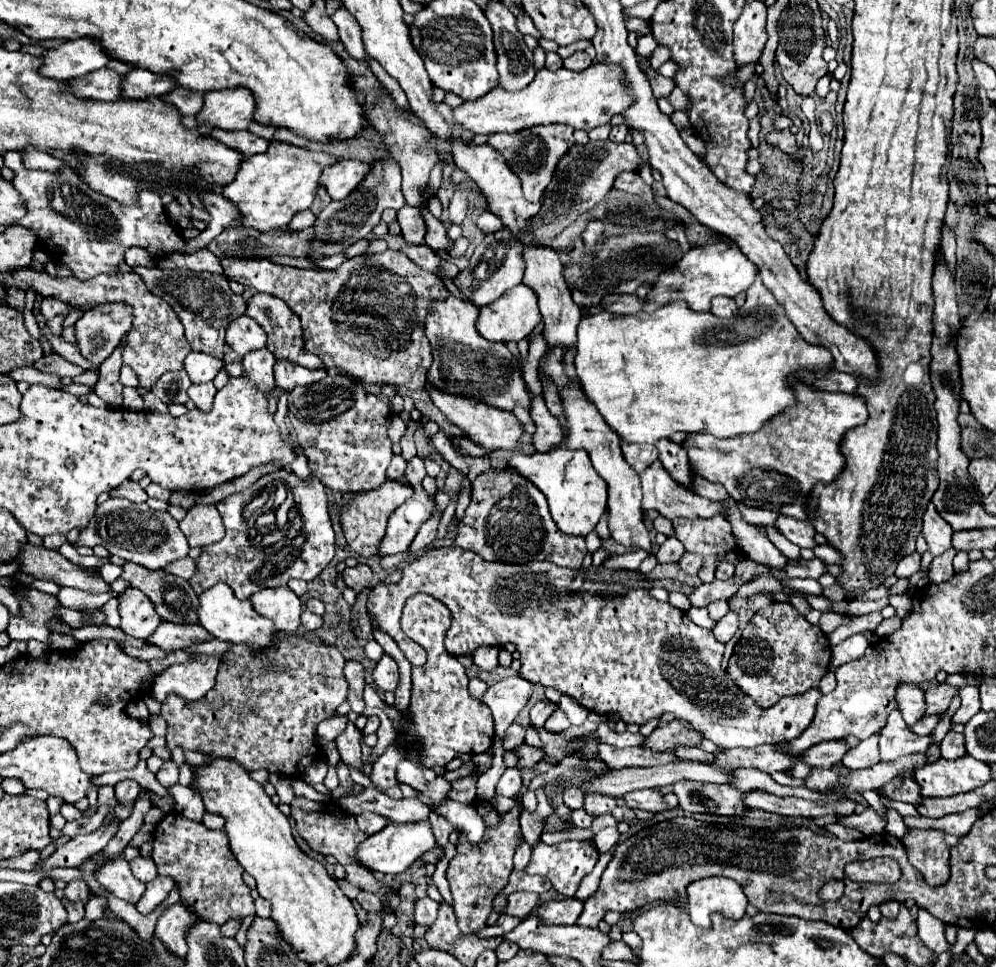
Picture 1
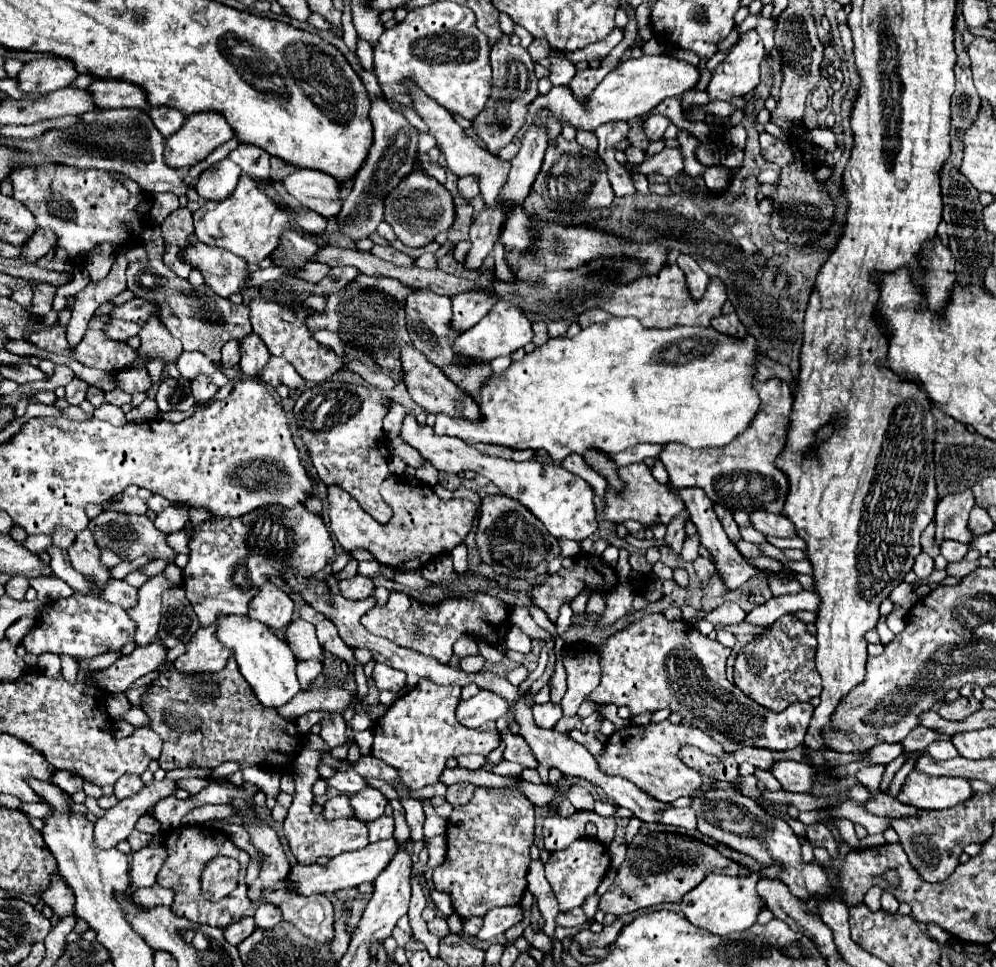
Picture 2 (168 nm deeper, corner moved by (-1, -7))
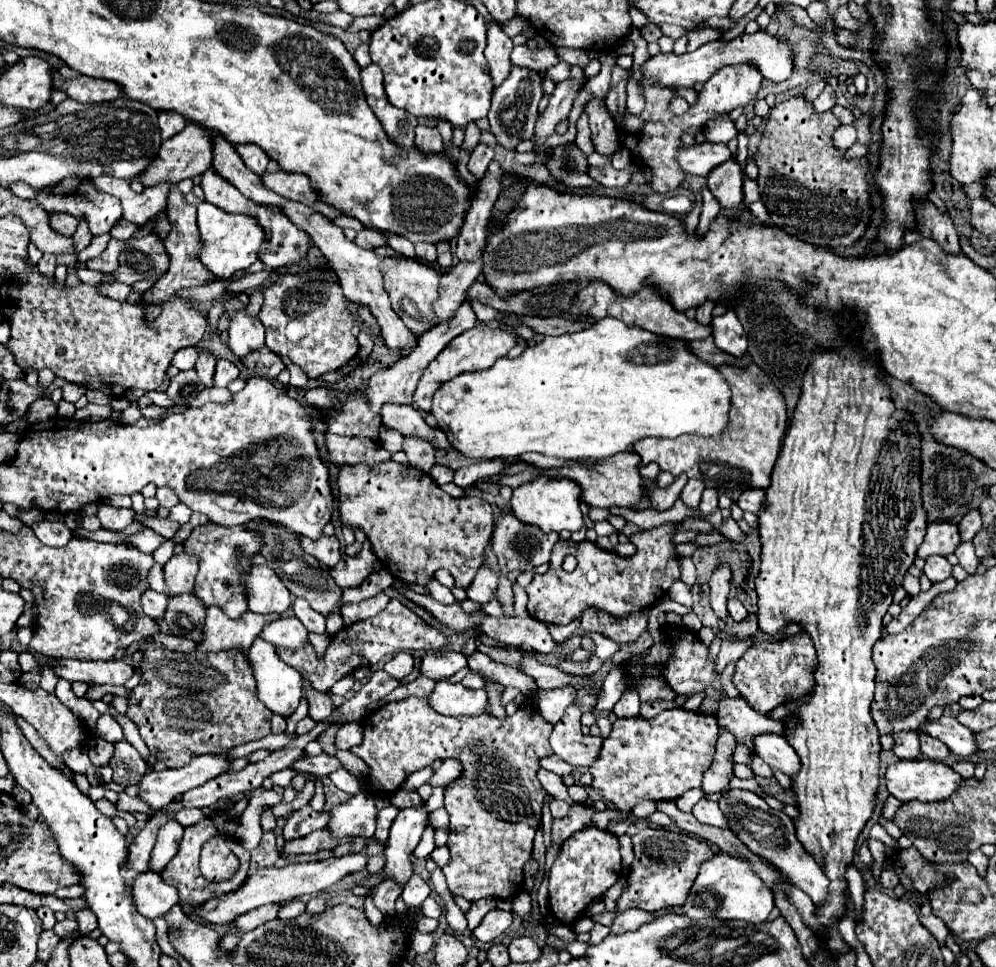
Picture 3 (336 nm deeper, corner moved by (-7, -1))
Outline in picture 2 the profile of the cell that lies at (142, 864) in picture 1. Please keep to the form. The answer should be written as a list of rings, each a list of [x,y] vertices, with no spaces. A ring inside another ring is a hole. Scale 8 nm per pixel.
[[[156,836],[154,842],[148,848],[142,848],[132,854],[130,862],[130,880],[134,888],[146,888],[156,884],[156,874],[162,868],[162,862],[166,858],[166,850],[162,846],[162,840]]]

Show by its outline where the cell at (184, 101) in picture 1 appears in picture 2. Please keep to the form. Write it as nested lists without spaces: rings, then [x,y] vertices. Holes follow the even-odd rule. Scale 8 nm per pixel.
[[[154,106],[154,108],[150,108],[148,114],[164,138],[170,138],[184,122],[184,114],[170,106]]]

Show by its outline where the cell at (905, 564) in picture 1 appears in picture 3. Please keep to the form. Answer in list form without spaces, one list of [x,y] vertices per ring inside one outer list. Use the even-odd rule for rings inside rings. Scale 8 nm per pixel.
[[[930,556],[926,560],[924,574],[930,578],[930,582],[942,582],[942,580],[946,580],[946,578],[952,576],[952,566],[942,556]]]

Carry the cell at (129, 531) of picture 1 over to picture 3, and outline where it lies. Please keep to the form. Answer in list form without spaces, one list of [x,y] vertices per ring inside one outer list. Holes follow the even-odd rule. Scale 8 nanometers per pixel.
[[[100,504],[98,512],[96,512],[102,528],[106,530],[124,530],[128,524],[134,522],[136,512],[132,508],[114,508],[108,504]]]

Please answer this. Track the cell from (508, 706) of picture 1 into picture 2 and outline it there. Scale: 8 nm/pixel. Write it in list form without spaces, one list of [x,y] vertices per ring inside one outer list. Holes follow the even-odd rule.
[[[480,690],[474,698],[458,704],[458,720],[470,728],[478,728],[488,720],[498,720],[506,714],[508,700],[492,690]]]

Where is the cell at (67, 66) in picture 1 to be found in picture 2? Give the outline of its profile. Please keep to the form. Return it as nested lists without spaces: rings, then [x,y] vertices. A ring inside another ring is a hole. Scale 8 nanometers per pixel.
[[[60,56],[36,58],[24,64],[24,68],[18,72],[20,90],[34,94],[48,94],[62,86],[70,86],[78,76],[76,64]]]

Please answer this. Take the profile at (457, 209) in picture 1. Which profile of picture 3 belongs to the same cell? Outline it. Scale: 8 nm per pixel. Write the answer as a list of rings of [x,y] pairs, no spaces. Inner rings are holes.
[[[478,144],[474,148],[474,152],[472,152],[472,156],[470,156],[470,162],[468,162],[470,174],[480,180],[486,174],[488,164],[492,162],[492,158],[494,158],[494,150],[490,146],[486,146],[486,144]]]

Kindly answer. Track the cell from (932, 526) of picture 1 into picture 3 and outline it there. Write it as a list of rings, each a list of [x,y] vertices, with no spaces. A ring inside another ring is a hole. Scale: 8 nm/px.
[[[962,542],[956,550],[956,556],[960,560],[960,566],[968,572],[968,574],[976,574],[976,568],[980,564],[980,560],[976,558],[974,554],[974,548],[972,548],[972,542]]]

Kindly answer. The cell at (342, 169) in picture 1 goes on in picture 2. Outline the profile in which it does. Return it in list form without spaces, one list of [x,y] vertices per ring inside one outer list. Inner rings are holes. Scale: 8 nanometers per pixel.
[[[298,170],[292,176],[286,176],[282,184],[306,208],[322,216],[336,216],[340,212],[342,182],[326,172]]]

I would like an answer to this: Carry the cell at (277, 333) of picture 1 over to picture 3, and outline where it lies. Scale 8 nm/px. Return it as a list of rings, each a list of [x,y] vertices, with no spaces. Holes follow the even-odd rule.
[[[332,268],[328,270],[306,270],[306,272],[286,272],[282,274],[274,284],[264,288],[264,304],[260,310],[260,320],[266,326],[266,346],[300,366],[308,378],[320,378],[322,374],[330,370],[338,370],[344,364],[348,364],[358,354],[356,336],[360,332],[358,322],[354,320],[352,312],[348,310],[346,298],[342,294],[342,288],[338,284],[338,276]]]

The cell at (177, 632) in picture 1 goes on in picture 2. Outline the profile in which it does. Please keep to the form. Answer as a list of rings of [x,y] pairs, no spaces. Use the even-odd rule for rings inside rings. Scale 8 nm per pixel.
[[[150,642],[150,646],[136,648],[132,654],[122,656],[116,664],[112,664],[112,666],[106,668],[106,670],[102,670],[102,674],[94,674],[94,680],[96,680],[100,686],[106,686],[112,694],[114,694],[114,692],[124,692],[134,680],[138,680],[138,678],[142,678],[142,676],[146,676],[146,674],[158,670],[158,668],[164,664],[164,660],[166,660],[166,652],[168,652],[168,648],[166,648],[162,642]]]

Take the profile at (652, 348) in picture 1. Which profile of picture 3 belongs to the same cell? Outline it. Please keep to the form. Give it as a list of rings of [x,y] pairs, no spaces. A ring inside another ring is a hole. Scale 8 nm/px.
[[[604,318],[574,334],[546,336],[516,358],[496,360],[490,370],[460,374],[444,382],[434,394],[430,414],[438,420],[452,448],[466,458],[492,460],[538,452],[564,460],[600,460],[624,452],[648,436],[714,436],[728,424],[728,410],[730,388],[726,380],[716,366],[698,360],[686,348],[686,342],[660,340],[660,336],[642,332],[642,328],[628,328],[620,320]]]

